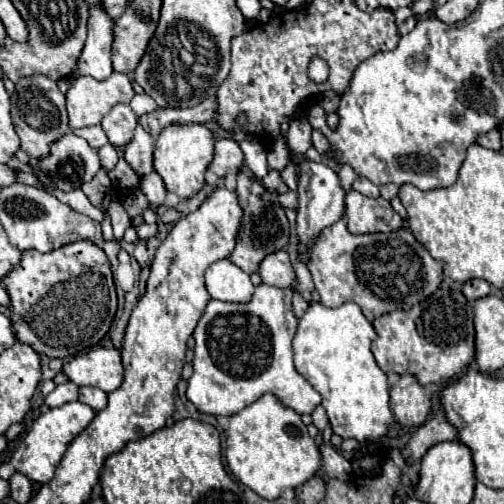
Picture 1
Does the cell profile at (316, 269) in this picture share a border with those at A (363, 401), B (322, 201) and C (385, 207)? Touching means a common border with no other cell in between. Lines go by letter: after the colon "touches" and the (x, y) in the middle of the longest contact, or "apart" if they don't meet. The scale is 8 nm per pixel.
A: touches (347, 302)
B: touches (318, 233)
C: touches (369, 232)

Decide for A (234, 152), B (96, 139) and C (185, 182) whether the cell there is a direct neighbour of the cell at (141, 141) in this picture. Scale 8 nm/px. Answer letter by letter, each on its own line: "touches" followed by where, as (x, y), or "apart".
A: apart
B: apart
C: touches (153, 154)

